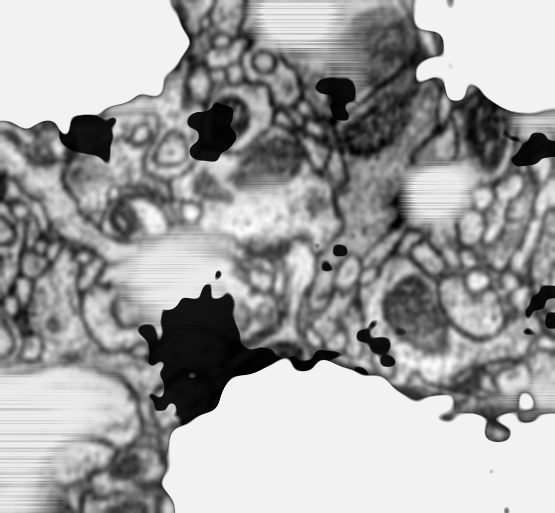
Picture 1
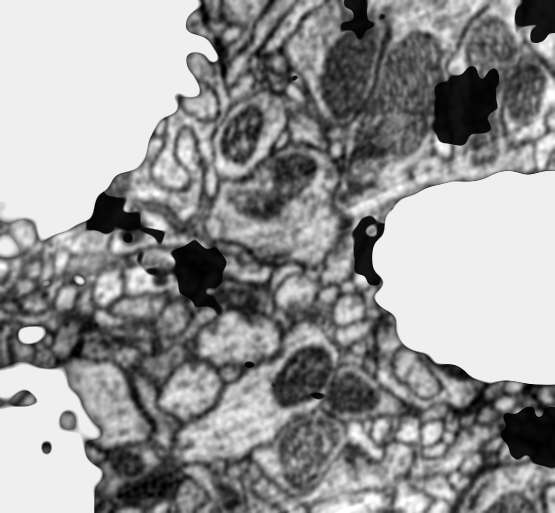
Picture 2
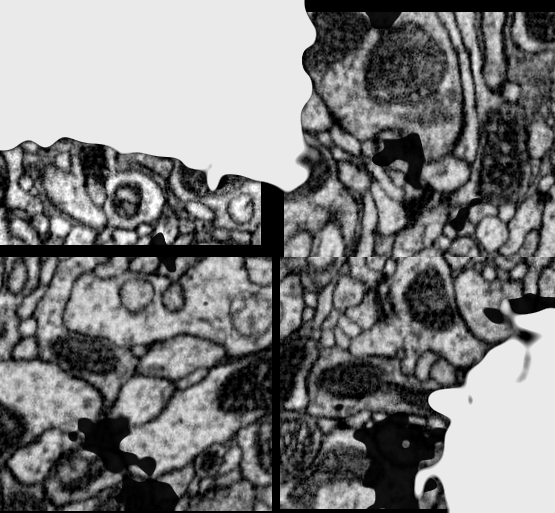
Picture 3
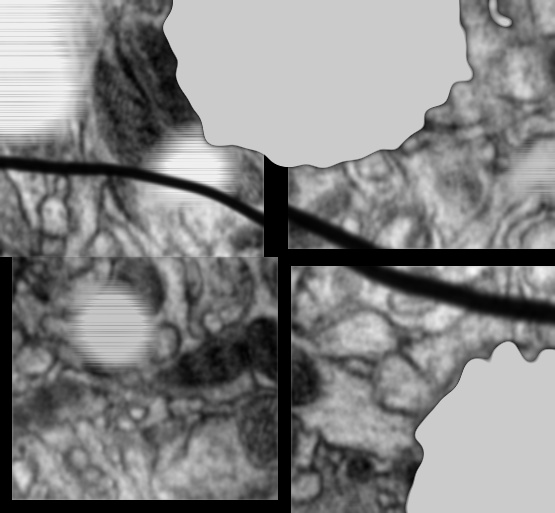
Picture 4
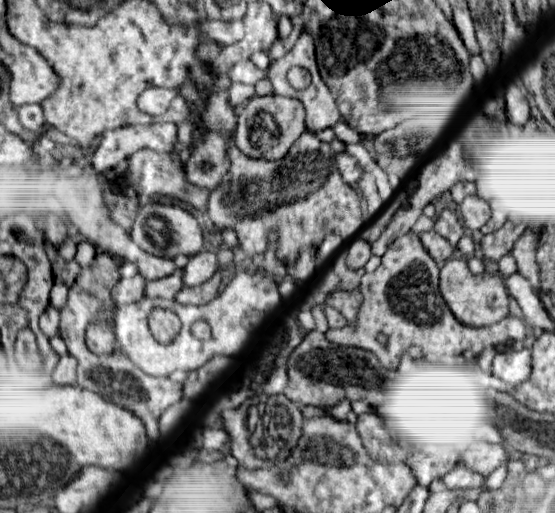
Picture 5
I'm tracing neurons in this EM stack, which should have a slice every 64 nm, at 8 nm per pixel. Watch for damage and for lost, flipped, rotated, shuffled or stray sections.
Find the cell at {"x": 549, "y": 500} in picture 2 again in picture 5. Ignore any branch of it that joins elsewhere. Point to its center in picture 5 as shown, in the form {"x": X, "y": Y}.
{"x": 534, "y": 485}

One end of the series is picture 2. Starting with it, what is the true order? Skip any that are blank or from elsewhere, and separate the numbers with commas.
2, 4, 1, 5, 3

